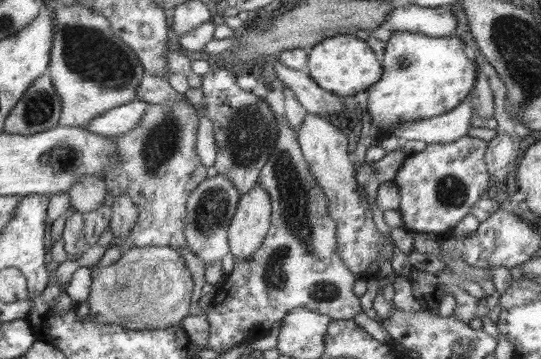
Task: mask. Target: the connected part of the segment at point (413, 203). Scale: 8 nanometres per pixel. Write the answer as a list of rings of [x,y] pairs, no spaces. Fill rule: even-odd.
[[[466,135],[452,143],[427,144],[421,152],[408,155],[393,179],[393,183],[399,189],[399,212],[403,219],[403,225],[413,232],[450,235],[456,225],[459,225],[460,221],[467,217],[476,201],[482,195],[492,191],[494,181],[487,167],[487,146],[486,141]]]

